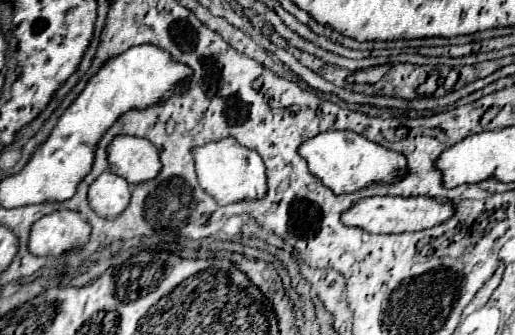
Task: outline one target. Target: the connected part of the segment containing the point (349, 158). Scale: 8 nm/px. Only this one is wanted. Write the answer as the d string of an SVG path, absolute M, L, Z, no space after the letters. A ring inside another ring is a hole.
M323 131L299 145L299 155L309 163L309 171L319 177L333 193L353 193L373 183L389 183L405 173L405 157L393 153L373 141L367 141L355 131Z

